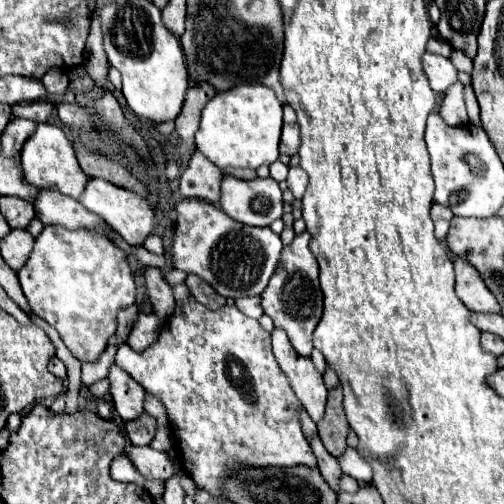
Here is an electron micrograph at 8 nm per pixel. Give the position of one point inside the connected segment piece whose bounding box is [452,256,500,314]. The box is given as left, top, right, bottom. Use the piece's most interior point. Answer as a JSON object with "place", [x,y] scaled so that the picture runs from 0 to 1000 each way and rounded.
{"place":[937,577]}

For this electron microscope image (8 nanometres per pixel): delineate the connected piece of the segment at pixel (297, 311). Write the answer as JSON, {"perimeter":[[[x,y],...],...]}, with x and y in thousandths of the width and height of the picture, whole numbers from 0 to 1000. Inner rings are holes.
{"perimeter":[[[599,460],[599,464],[583,468],[579,484],[563,488],[556,524],[552,524],[544,548],[536,552],[536,563],[520,579],[524,623],[532,623],[540,631],[548,651],[560,651],[571,663],[583,694],[595,706],[615,706],[619,659],[639,631],[639,575],[631,567],[631,520],[611,492],[615,472],[619,472],[615,460]]]}

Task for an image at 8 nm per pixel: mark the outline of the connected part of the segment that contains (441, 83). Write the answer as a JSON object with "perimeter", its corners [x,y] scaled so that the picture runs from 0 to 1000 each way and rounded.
{"perimeter":[[[845,103],[837,111],[837,135],[841,135],[841,147],[849,151],[849,163],[853,163],[853,175],[865,183],[865,187],[885,187],[885,179],[909,163],[909,139],[901,135],[901,127],[881,115],[881,111],[869,111],[869,107],[853,107]]]}

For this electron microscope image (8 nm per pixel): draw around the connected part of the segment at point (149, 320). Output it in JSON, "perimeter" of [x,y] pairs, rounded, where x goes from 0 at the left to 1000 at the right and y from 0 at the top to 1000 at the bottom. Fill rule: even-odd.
{"perimeter":[[[282,623],[270,631],[250,683],[262,694],[282,698],[313,675],[313,659],[317,659],[317,631],[310,623]]]}

